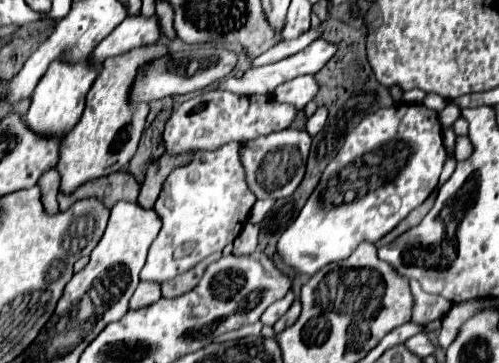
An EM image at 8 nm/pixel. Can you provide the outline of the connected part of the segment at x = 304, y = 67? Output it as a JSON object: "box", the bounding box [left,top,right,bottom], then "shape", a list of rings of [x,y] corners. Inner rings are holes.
{"box":[218,39,336,95],"shape":[[[316,39],[314,43],[310,43],[304,51],[296,53],[296,55],[290,55],[282,61],[276,61],[276,63],[270,63],[270,65],[264,65],[264,67],[258,67],[258,69],[248,69],[242,77],[226,77],[218,83],[218,89],[220,91],[230,91],[230,93],[242,93],[242,95],[254,95],[254,93],[264,93],[264,95],[272,95],[274,87],[298,77],[298,75],[306,75],[306,73],[316,73],[318,69],[322,69],[322,65],[334,55],[336,51],[336,45],[328,43],[328,41],[322,41],[322,39]]]}

